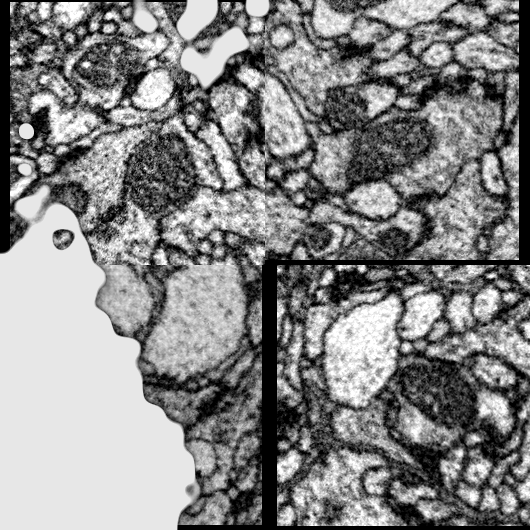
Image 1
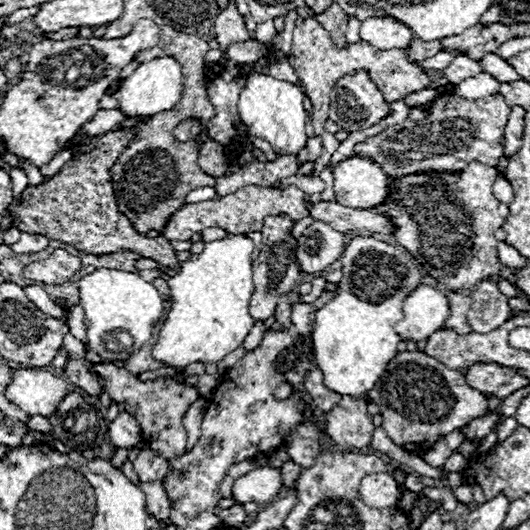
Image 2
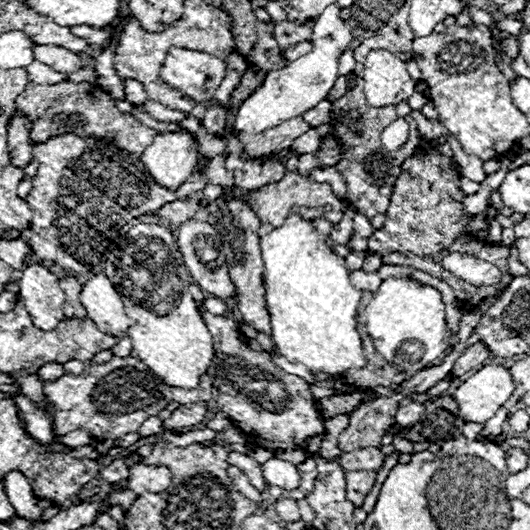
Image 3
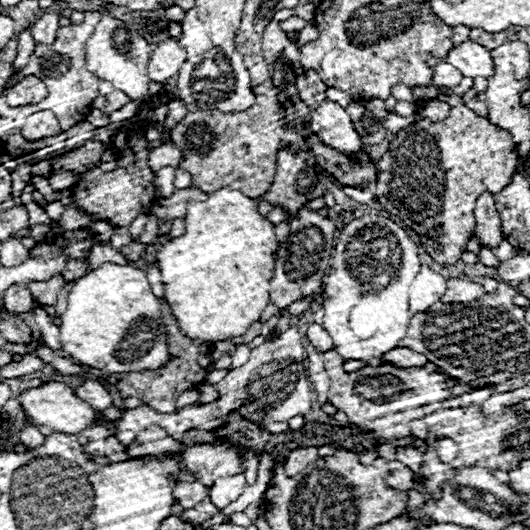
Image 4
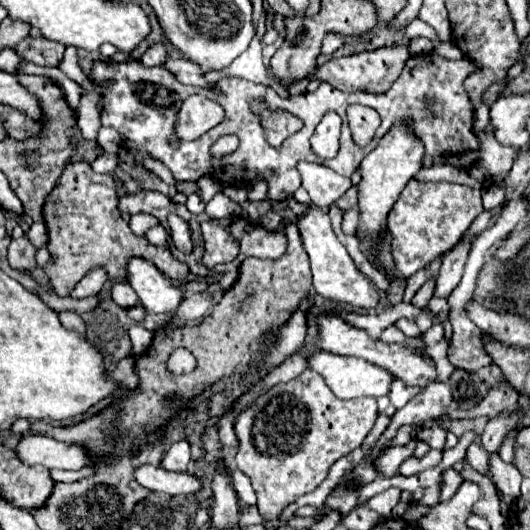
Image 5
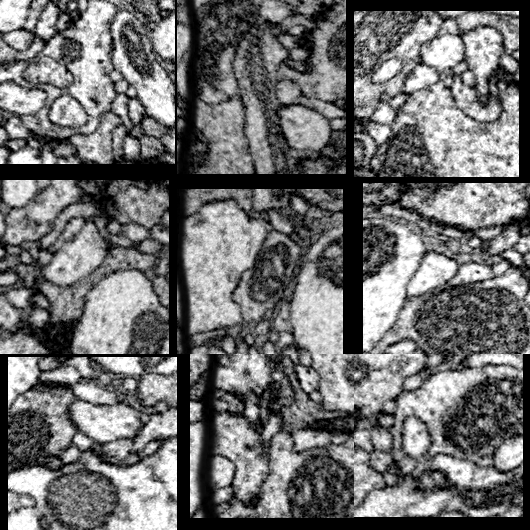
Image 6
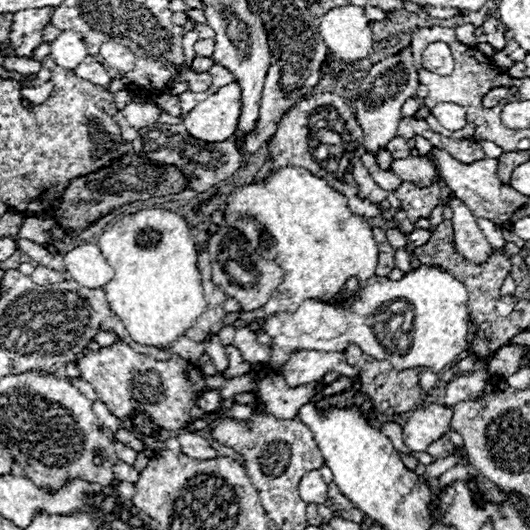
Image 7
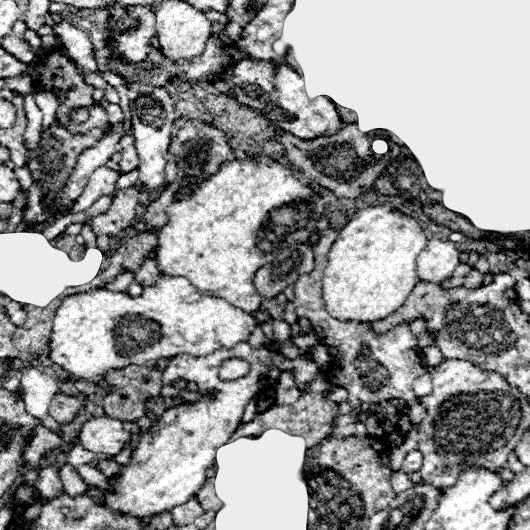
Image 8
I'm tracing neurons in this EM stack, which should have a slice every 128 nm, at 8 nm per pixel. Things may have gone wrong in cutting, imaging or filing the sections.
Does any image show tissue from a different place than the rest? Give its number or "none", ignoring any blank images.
5

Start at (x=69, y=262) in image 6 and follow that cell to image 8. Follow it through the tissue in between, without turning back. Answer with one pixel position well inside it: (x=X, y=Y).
(x=104, y=180)

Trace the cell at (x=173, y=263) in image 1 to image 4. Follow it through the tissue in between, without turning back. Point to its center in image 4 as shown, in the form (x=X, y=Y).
(x=83, y=160)

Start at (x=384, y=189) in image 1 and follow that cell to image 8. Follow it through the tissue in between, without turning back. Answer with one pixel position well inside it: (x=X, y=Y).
(x=291, y=102)

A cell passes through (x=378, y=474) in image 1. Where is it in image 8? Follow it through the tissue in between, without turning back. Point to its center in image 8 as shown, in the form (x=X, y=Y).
(x=412, y=463)

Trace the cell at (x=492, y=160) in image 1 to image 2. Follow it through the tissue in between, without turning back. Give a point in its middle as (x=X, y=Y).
(x=503, y=190)

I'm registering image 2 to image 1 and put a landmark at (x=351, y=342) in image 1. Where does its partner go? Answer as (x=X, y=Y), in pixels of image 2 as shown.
(x=341, y=342)

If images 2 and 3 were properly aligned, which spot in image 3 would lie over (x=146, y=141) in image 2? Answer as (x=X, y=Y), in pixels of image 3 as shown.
(x=383, y=132)

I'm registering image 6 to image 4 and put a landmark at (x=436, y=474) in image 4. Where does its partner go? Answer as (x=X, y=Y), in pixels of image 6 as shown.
(x=416, y=464)

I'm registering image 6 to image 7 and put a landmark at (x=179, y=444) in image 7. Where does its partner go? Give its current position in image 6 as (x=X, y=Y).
(x=342, y=425)

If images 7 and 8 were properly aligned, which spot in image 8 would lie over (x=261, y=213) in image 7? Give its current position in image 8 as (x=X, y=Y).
(x=274, y=214)

